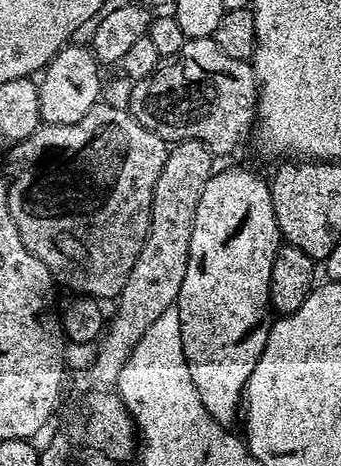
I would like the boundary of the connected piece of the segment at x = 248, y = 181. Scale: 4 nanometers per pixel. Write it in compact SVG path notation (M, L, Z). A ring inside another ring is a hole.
M251 169L212 172L209 183L205 183L205 191L201 191L201 203L197 203L193 239L189 239L185 283L181 283L174 308L179 310L181 343L185 347L189 375L193 375L193 387L197 387L201 403L205 403L205 411L209 411L209 415L213 415L213 419L224 427L234 426L235 416L238 413L240 416L247 380L253 375L261 351L265 351L265 343L269 339L273 324L269 287L273 259L280 244L270 184L262 181Z

